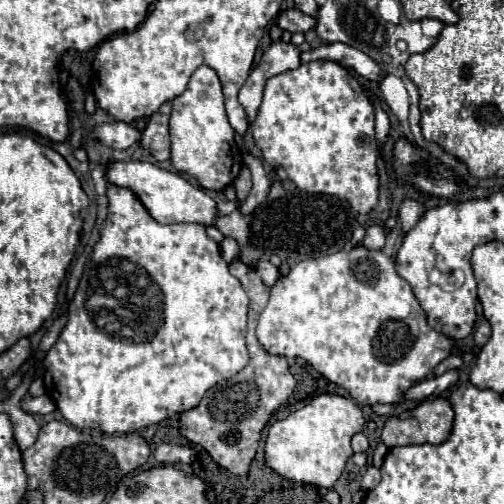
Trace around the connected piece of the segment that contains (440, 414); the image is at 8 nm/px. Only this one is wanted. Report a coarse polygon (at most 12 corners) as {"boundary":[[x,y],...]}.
{"boundary":[[446,398],[424,400],[390,416],[388,448],[442,444],[454,410]]}

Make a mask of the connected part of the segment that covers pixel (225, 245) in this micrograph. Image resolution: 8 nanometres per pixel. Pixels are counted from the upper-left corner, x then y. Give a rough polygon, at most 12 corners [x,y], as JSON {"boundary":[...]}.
{"boundary":[[232,238],[220,244],[226,262],[238,260],[238,244]]}

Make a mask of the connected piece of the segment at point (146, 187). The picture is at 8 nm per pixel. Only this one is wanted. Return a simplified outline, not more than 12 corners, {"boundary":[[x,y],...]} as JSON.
{"boundary":[[110,162],[160,224],[212,224],[216,202],[150,162]]}

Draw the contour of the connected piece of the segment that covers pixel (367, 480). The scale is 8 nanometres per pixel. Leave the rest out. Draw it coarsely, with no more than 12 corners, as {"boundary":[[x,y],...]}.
{"boundary":[[368,466],[362,476],[362,490],[372,490],[380,482],[380,470]]}

